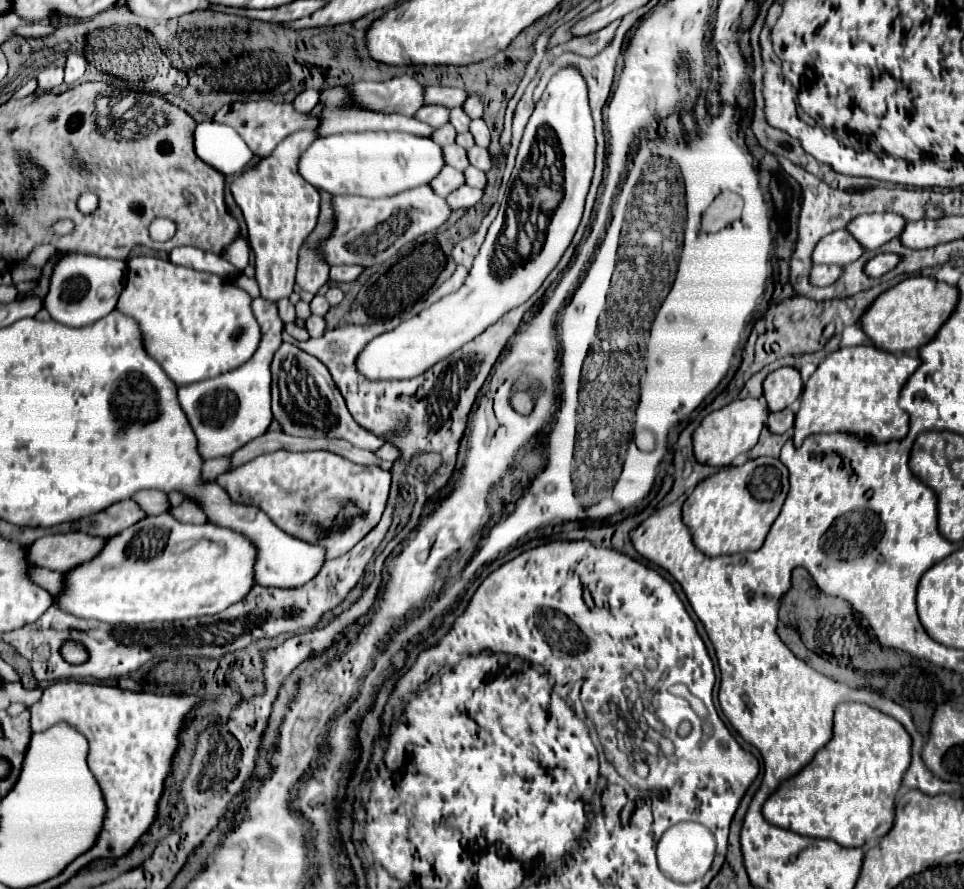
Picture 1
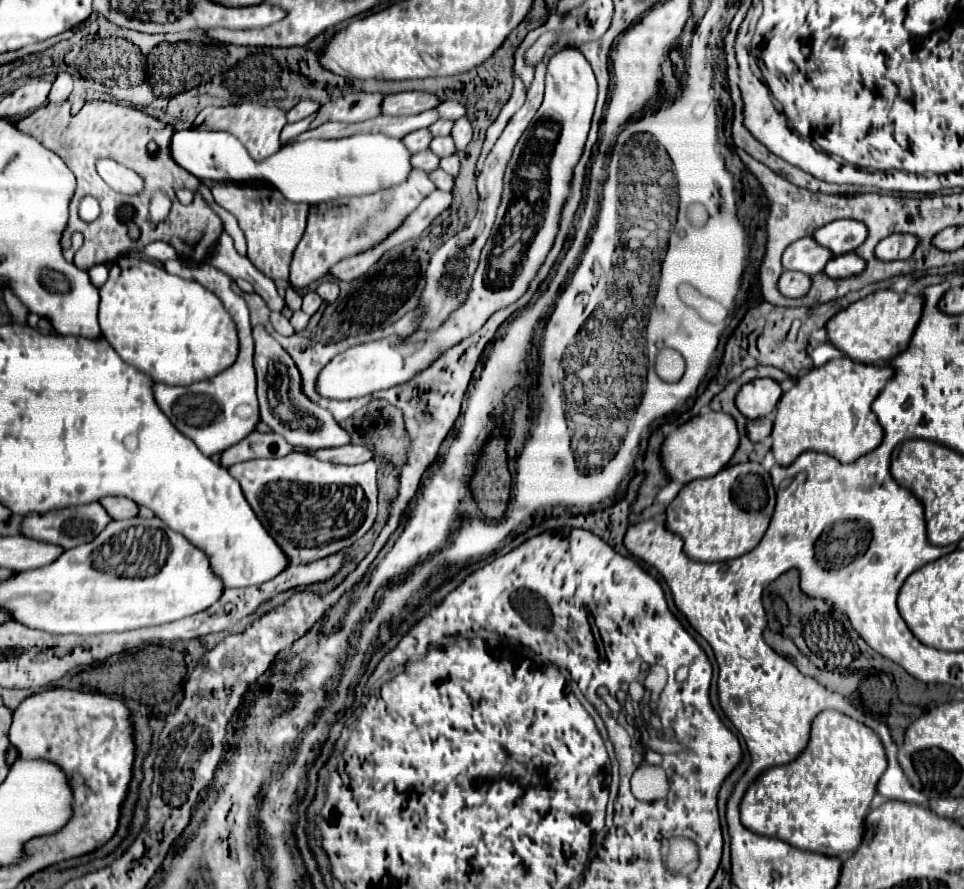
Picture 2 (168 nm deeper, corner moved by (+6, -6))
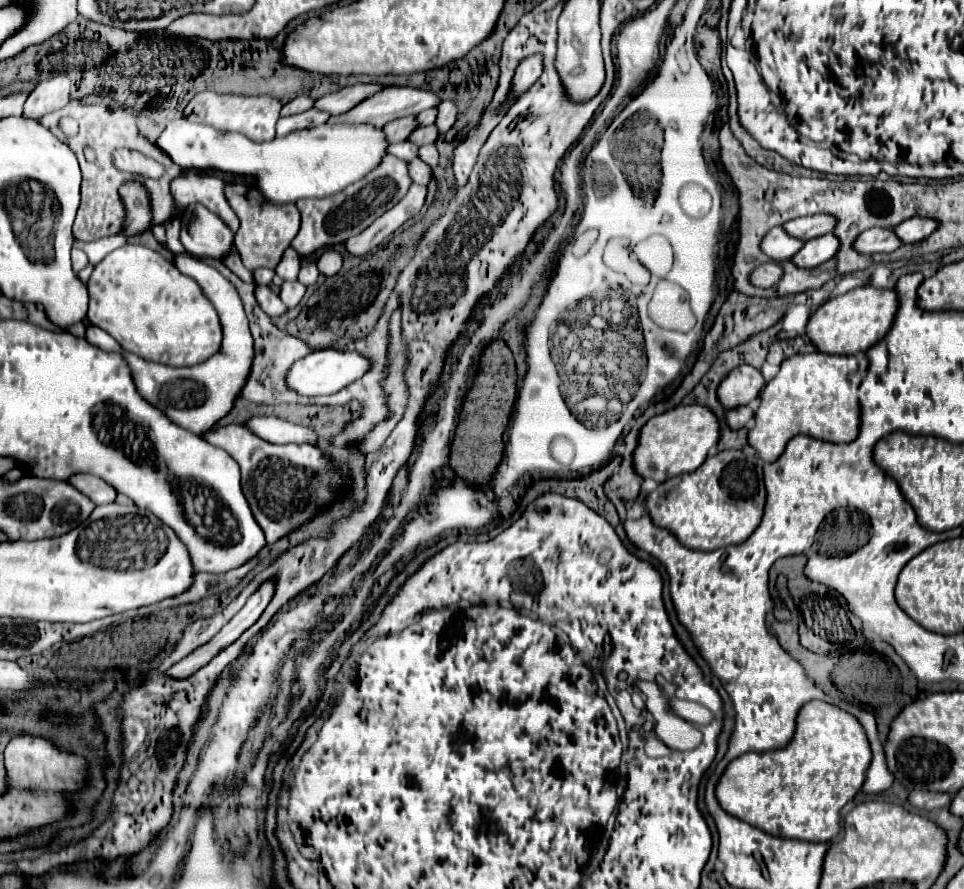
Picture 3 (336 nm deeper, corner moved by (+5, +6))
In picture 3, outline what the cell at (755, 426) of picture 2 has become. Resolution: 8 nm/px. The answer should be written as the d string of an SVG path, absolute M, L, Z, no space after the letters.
M739 406L739 408L727 412L727 424L729 424L733 430L745 428L745 426L753 420L753 414L755 414L753 408L749 408L749 406Z

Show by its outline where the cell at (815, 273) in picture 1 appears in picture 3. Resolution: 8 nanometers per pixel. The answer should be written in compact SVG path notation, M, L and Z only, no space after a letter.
M773 262L761 264L761 266L755 268L755 272L751 274L751 282L753 282L755 286L761 286L761 288L775 286L781 278L783 278L783 268L781 268L779 264L773 264Z

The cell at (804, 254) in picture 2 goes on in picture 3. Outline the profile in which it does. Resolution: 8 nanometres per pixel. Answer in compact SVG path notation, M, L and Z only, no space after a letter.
M771 228L771 232L763 238L763 252L777 262L791 262L793 256L803 248L803 240L787 234L783 228Z

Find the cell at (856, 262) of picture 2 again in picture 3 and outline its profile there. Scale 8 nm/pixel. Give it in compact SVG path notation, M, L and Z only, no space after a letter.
M835 234L831 236L819 236L819 240L809 240L803 246L803 252L799 252L799 256L795 256L795 264L801 268L815 268L831 258L835 258L835 254L839 252L841 242Z

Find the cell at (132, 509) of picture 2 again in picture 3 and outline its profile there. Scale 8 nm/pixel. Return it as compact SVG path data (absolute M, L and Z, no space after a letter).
M75 474L75 478L71 478L69 484L73 484L75 488L79 488L97 506L99 504L111 504L117 498L117 490L113 486L105 484L101 478L95 478L91 474Z

